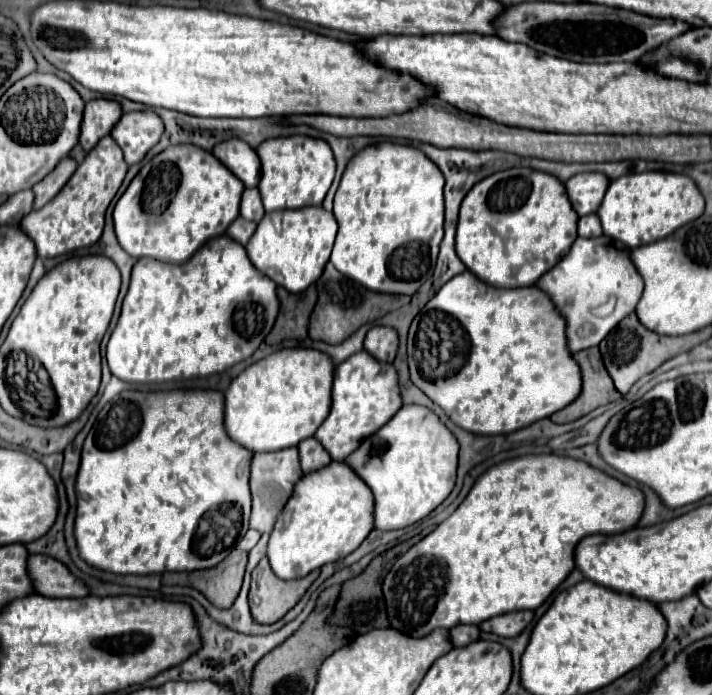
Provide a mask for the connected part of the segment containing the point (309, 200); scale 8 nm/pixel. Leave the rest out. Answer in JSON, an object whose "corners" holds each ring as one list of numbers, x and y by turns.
{"corners":[[290,135,266,139,256,149,262,161,262,177,258,189,262,193,264,209,300,209,306,205,322,205,336,171,336,161,330,145,324,139,308,135]]}

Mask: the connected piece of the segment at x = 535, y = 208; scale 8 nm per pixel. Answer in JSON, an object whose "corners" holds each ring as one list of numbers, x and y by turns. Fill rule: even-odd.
{"corners":[[514,167,476,183,460,205,456,253,484,283,528,287,568,253,576,235,578,213,570,207,562,181,544,171]]}

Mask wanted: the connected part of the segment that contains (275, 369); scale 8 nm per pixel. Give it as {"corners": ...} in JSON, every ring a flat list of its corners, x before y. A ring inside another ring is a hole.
{"corners":[[282,349,246,367,230,383,226,391,226,421,224,423,226,423,228,435,242,447,250,449,252,453,294,447,300,441,312,437,314,431,322,425,322,421,330,413,330,383,334,381,334,369,336,365,330,359,330,355,316,349]]}

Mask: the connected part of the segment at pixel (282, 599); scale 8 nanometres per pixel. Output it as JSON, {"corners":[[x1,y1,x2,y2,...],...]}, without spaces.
{"corners":[[264,557,258,567,252,571,252,585,248,593,250,611,258,623,276,623,282,619,308,591,320,571,312,571,310,575,294,581,284,581,274,575,268,559]]}

